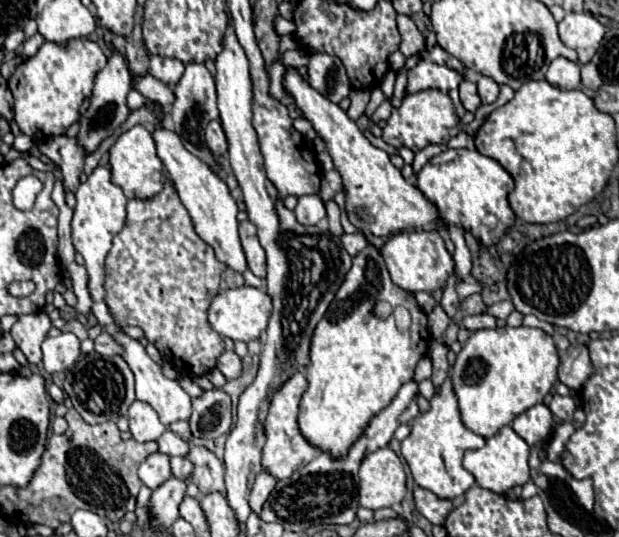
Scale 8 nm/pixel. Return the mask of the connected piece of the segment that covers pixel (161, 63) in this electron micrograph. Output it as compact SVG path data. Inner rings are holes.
M150 56L150 74L160 78L164 84L176 84L176 80L184 74L184 64L174 58Z

